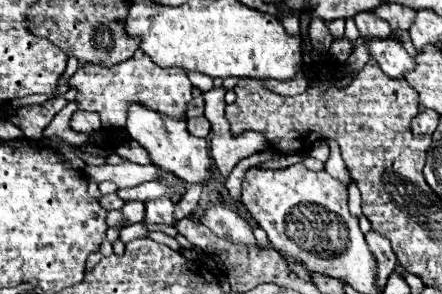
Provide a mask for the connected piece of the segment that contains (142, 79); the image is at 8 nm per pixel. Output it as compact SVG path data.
M146 54L132 56L112 68L82 64L78 66L76 74L68 78L68 86L78 92L76 94L78 110L100 114L104 130L124 128L128 106L132 102L140 102L142 106L158 110L160 114L166 114L170 118L186 120L186 110L192 100L192 84L188 82L186 72L182 68L160 68Z

